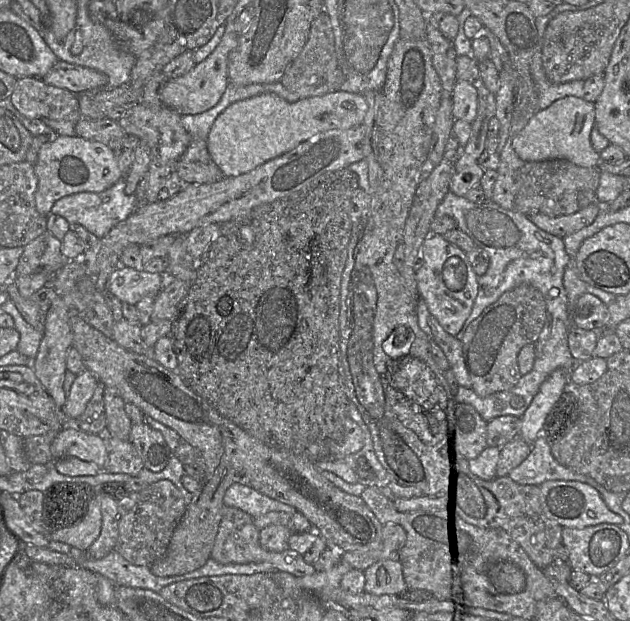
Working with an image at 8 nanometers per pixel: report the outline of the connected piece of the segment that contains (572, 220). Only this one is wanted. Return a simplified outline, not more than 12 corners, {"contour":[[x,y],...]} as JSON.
{"contour":[[601,206],[570,215],[528,217],[540,229],[564,238],[591,225]]}

